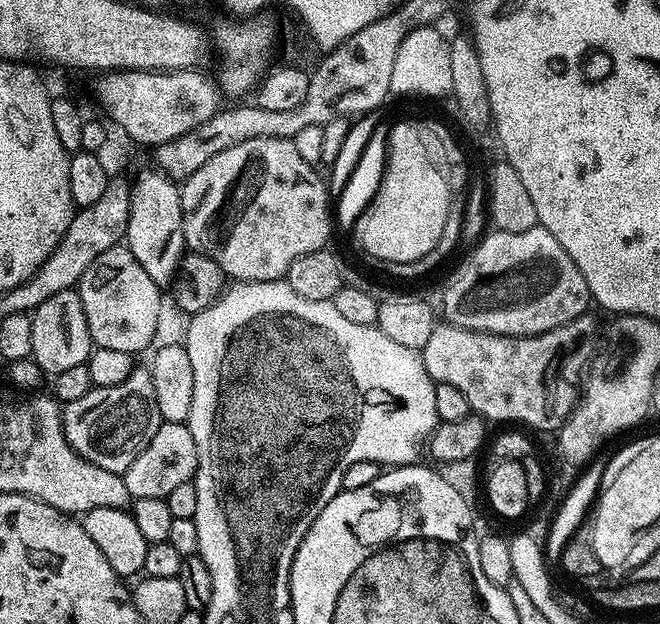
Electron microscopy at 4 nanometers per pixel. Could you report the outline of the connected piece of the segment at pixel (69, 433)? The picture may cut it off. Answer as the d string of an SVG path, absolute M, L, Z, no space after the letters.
M133 367L130 378L118 382L118 386L93 386L85 396L78 398L78 402L63 405L62 415L64 437L74 451L94 462L94 466L102 466L102 470L123 474L130 462L146 450L150 438L154 438L162 423L158 398L154 398L151 367Z

